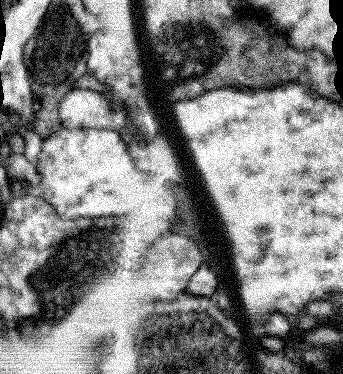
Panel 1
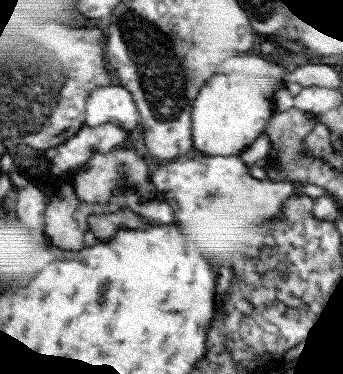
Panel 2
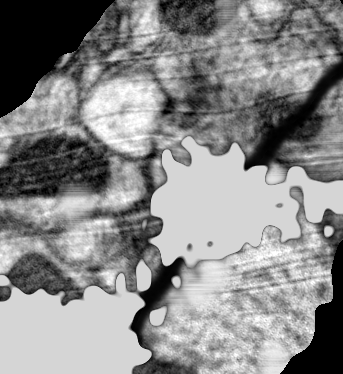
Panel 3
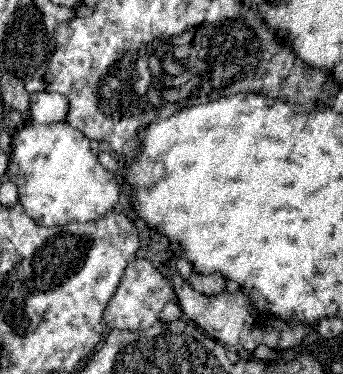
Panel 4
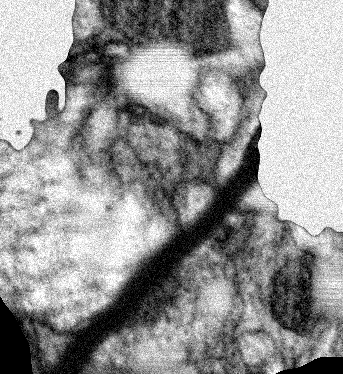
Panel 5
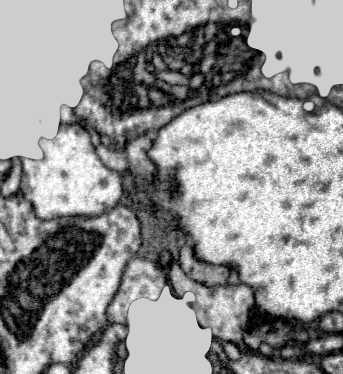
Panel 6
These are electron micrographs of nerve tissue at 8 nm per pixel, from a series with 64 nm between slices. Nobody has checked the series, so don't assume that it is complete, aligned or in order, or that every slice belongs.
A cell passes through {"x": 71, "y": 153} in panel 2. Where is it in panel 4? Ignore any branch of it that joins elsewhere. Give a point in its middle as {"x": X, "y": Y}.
{"x": 171, "y": 311}

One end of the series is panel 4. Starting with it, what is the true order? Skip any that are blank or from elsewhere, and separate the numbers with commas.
4, 6, 1, 3, 5, 2

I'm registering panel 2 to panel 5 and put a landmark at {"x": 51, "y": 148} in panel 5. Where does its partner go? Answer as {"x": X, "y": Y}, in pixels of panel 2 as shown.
{"x": 48, "y": 268}

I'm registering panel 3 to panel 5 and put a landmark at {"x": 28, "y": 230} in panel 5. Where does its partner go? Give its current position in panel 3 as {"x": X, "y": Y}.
{"x": 273, "y": 284}

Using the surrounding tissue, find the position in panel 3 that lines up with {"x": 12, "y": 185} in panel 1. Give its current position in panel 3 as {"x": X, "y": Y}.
{"x": 70, "y": 65}

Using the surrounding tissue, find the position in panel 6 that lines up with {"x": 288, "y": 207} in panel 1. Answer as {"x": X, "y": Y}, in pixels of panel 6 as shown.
{"x": 299, "y": 214}

